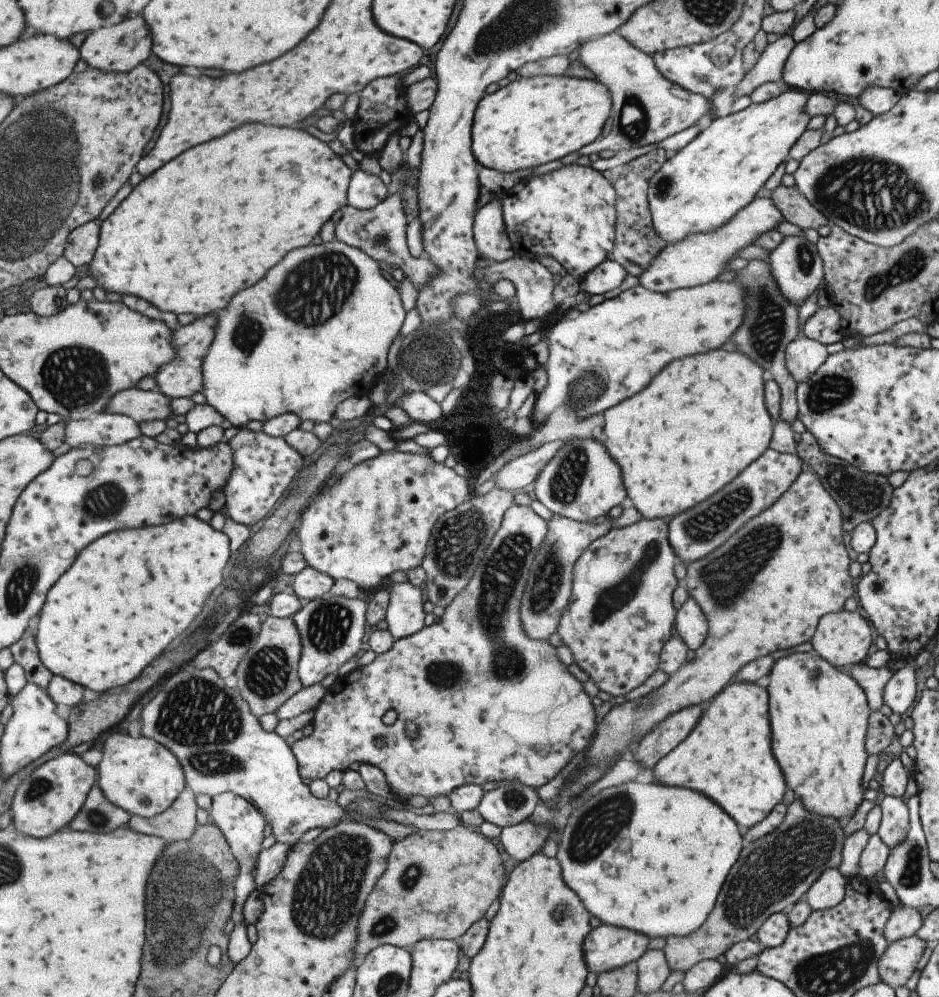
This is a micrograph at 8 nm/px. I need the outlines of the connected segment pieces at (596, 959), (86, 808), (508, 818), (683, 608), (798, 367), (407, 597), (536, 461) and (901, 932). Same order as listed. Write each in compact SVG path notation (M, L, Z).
M601 923L583 939L583 962L596 975L613 970L636 961L647 950L648 941L639 932Z
M94 783L87 793L83 806L67 825L73 831L103 834L123 827L130 814L111 804Z
M511 781L485 791L475 809L483 821L501 829L526 820L539 802L541 801L533 788Z
M693 598L687 600L676 609L674 625L677 636L689 650L696 650L707 636L707 620Z
M798 335L785 348L785 366L795 384L807 380L827 358L825 345Z
M405 581L393 583L388 588L387 608L384 620L394 640L415 634L425 626L421 602L421 590Z
M554 440L543 443L528 453L519 455L507 461L493 478L495 489L521 490L523 486L531 484L543 464L547 464L553 458L553 452L557 452L565 441Z
M902 905L892 907L882 930L883 938L887 943L891 943L901 938L907 938L907 936L913 936L921 926L921 921L915 908Z

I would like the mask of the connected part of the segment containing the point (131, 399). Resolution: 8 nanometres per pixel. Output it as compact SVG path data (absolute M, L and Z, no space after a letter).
M135 387L114 394L107 402L104 412L129 416L137 423L165 421L172 416L167 396L163 396L159 391Z

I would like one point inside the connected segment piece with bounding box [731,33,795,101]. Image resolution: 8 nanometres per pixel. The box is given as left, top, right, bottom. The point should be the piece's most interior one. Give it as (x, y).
(769, 64)

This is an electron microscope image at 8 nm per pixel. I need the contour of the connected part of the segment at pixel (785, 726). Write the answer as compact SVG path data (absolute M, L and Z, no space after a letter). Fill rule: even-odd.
M813 650L775 660L763 684L769 694L771 748L787 789L795 794L795 799L807 812L833 820L842 816L851 818L863 800L861 779L867 758L864 740L870 710L863 690L853 677L831 666Z

